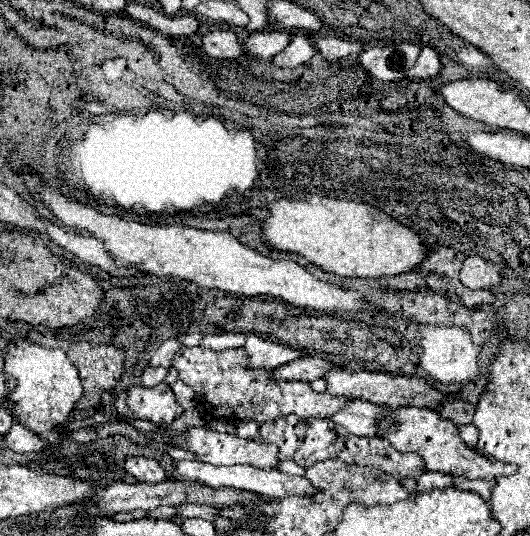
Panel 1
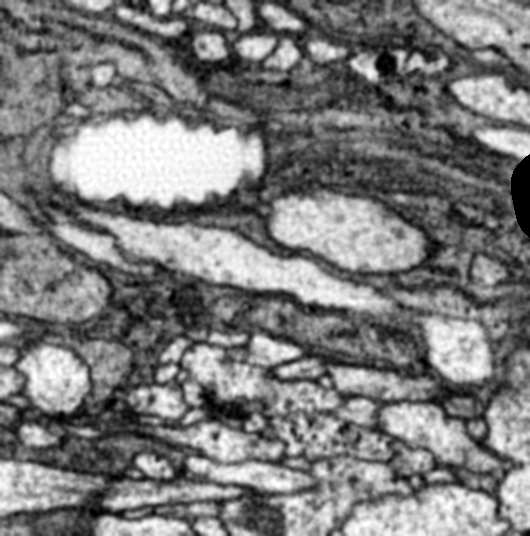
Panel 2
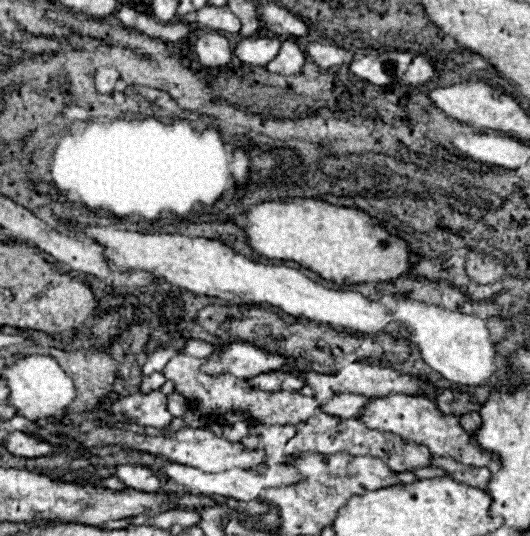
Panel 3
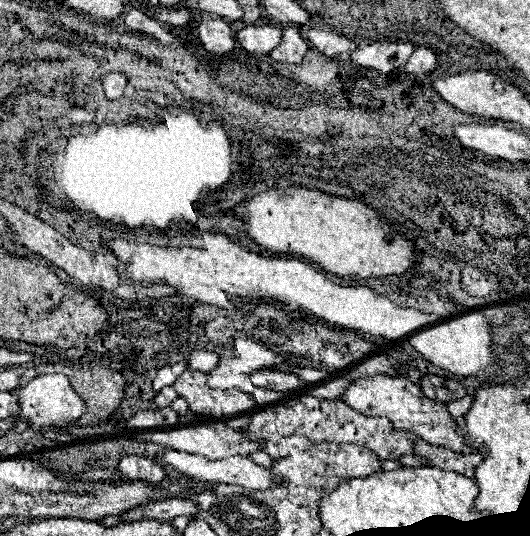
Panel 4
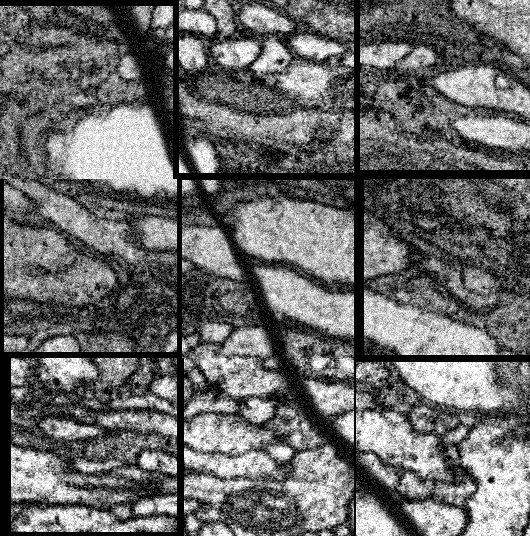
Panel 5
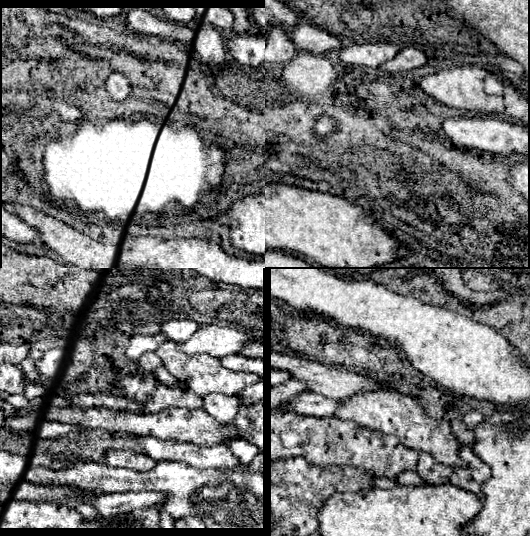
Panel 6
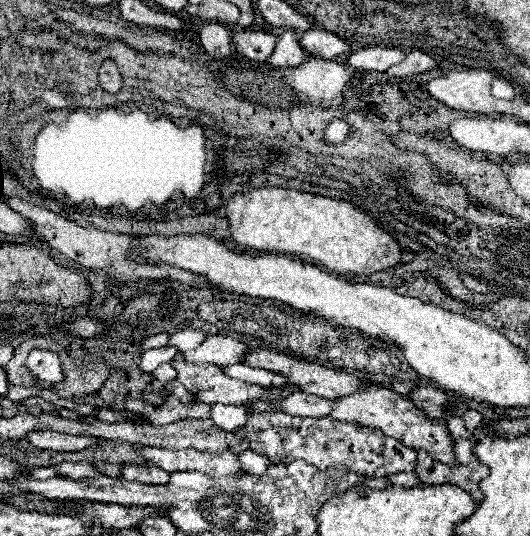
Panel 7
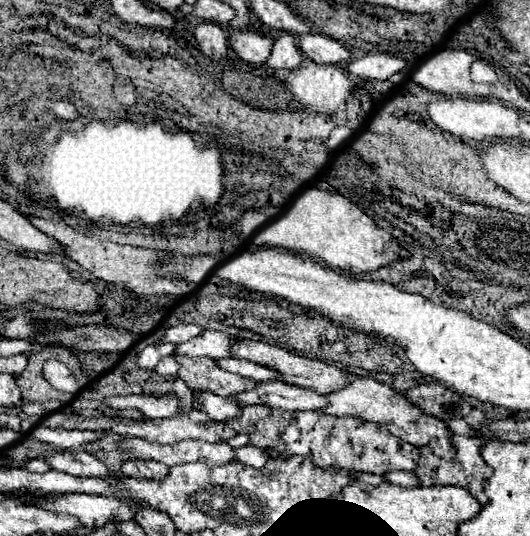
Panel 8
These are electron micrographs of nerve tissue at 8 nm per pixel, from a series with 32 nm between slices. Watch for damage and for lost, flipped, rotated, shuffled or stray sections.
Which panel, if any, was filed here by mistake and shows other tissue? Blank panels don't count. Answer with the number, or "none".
none

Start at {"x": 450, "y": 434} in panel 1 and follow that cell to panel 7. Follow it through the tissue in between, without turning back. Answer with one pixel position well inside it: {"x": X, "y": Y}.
{"x": 374, "y": 406}

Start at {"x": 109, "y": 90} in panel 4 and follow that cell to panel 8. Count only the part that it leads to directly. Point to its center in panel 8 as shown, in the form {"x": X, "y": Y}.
{"x": 124, "y": 89}

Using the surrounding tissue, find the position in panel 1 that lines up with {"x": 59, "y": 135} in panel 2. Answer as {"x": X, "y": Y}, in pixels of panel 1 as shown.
{"x": 69, "y": 132}

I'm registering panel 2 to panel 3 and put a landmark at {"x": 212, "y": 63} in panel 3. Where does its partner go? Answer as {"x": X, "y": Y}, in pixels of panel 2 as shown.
{"x": 207, "y": 59}

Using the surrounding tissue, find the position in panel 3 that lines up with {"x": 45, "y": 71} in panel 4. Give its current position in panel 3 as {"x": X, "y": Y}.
{"x": 37, "y": 67}

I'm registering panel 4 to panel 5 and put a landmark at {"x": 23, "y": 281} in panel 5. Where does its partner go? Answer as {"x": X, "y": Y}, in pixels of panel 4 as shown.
{"x": 13, "y": 318}

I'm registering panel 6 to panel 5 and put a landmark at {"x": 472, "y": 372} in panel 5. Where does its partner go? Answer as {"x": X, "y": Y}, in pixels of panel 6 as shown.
{"x": 482, "y": 360}

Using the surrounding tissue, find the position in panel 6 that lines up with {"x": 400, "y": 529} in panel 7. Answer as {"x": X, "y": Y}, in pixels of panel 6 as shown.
{"x": 401, "y": 528}

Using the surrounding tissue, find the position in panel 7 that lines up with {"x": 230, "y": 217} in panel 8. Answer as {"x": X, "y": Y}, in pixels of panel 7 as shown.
{"x": 212, "y": 201}

